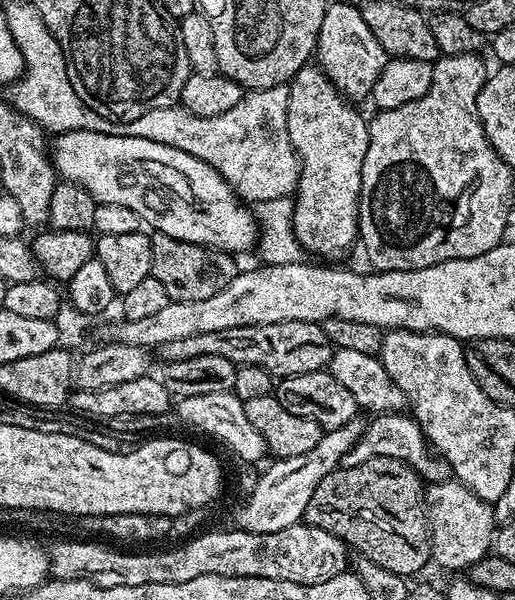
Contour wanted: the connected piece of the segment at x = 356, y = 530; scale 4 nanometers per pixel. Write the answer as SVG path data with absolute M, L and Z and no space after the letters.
M371 457L364 464L337 467L310 496L303 521L338 536L357 555L403 578L410 578L431 559L425 483L405 462L394 460L393 457Z

